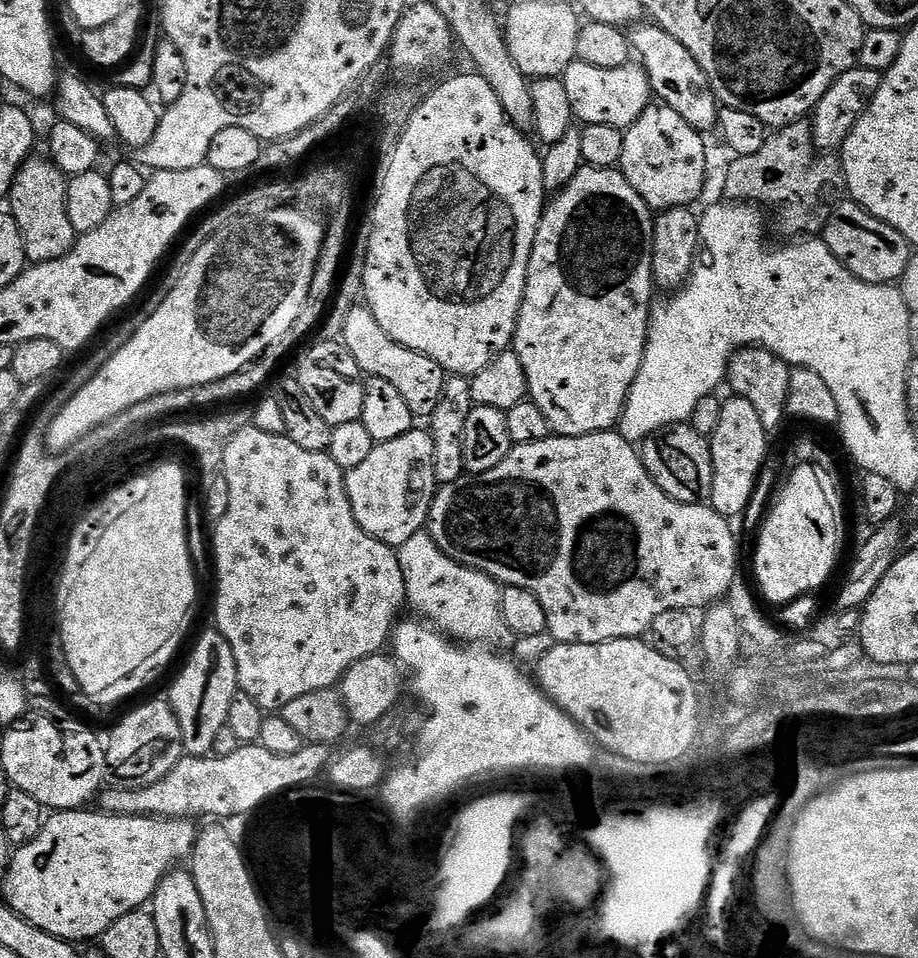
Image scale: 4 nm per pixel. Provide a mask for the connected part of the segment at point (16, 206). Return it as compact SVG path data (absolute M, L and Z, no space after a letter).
M29 158L20 168L10 193L10 211L22 230L26 254L32 264L60 260L76 246L78 233L68 217L69 177L51 159Z

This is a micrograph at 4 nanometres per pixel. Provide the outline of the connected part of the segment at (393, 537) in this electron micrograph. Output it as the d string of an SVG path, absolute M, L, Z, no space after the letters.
M413 427L402 438L376 444L358 466L347 469L344 485L354 510L354 518L366 534L399 550L428 523L428 512L436 497L434 474L434 442L431 431Z

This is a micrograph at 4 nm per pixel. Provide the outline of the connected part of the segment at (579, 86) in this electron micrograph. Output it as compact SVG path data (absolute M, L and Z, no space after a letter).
M576 60L562 74L566 94L569 95L573 117L583 125L606 125L625 130L649 109L652 100L651 84L639 63L629 62L621 68L602 70L602 66L590 66Z

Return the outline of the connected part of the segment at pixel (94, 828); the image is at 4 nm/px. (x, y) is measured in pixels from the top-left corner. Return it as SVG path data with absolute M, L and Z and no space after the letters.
M60 810L55 814L49 815L44 821L44 831L38 834L38 838L34 838L30 843L23 844L22 847L15 849L14 855L10 860L10 867L6 873L8 881L4 884L3 899L8 901L8 905L14 909L21 918L26 922L32 923L38 929L45 931L46 934L56 936L58 939L67 940L69 942L80 942L78 940L92 940L104 935L104 931L114 922L118 922L118 918L122 918L122 914L130 914L131 912L143 909L145 905L155 896L160 884L164 881L164 877L177 867L179 860L187 861L191 857L198 839L198 828L192 824L191 819L163 819L159 816L137 815L124 816L105 814L103 811L88 812L89 810Z

